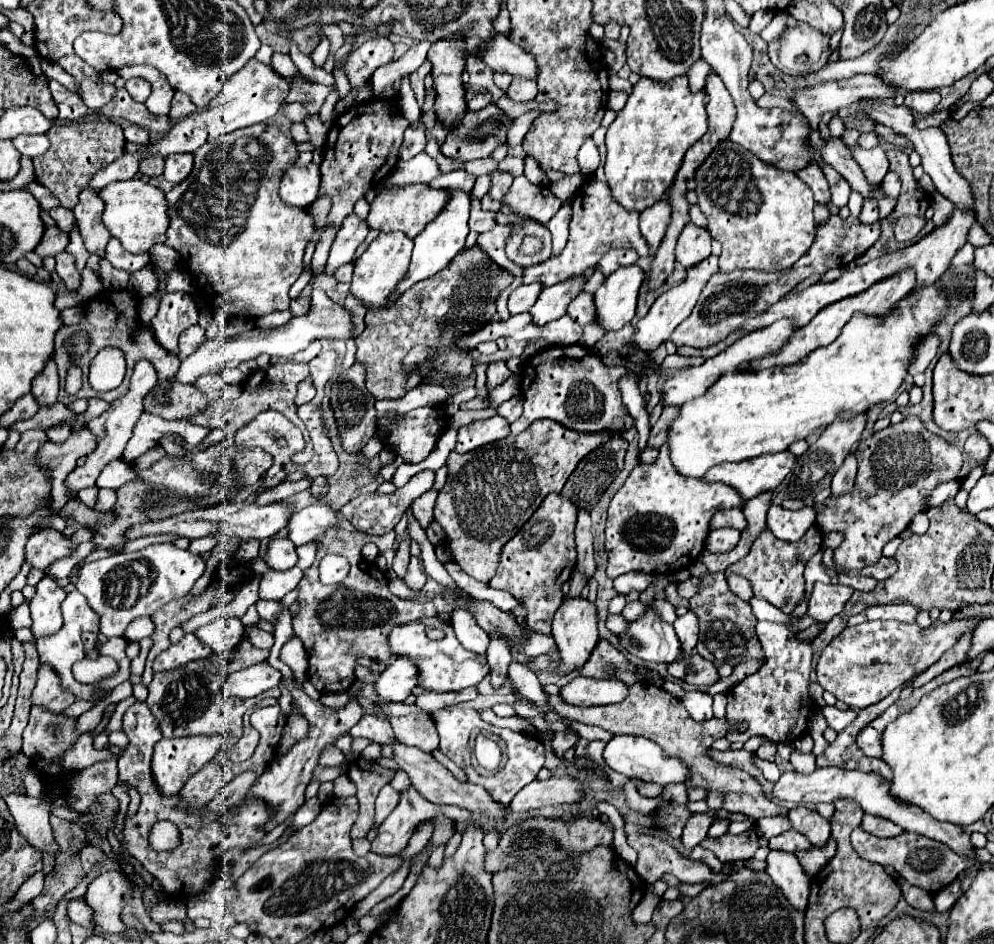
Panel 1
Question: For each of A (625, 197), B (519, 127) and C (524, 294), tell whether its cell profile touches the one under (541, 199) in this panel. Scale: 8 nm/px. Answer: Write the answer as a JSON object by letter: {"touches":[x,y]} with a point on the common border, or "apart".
{"A":"apart","B":"apart","C":"apart"}

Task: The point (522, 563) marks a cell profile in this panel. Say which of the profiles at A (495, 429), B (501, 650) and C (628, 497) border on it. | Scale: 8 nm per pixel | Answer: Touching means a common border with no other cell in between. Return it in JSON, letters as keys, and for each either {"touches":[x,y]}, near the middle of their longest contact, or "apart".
{"A":"apart","B":"apart","C":"apart"}

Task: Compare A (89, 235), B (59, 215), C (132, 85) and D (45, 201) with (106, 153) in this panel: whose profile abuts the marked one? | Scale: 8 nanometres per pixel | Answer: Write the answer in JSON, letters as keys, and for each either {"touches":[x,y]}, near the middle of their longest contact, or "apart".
{"A":{"touches":[77,196]},"B":{"touches":[66,206]},"C":"apart","D":{"touches":[49,190]}}

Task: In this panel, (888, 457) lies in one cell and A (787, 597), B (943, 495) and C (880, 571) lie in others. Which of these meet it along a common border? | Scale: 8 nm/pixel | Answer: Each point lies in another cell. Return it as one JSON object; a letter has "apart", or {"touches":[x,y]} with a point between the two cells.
{"A":{"touches":[820,528]},"B":{"touches":[937,486]},"C":{"touches":[874,562]}}

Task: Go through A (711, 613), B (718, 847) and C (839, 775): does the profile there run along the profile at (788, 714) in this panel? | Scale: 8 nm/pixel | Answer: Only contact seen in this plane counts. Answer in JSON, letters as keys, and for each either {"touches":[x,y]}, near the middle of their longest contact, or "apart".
{"A":{"touches":[759,642]},"B":"apart","C":"apart"}

